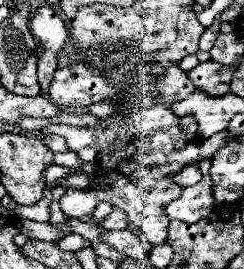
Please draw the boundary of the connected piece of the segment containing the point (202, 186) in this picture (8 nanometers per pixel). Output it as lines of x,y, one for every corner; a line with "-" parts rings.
202,159
200,169
202,169
204,177
196,185
186,187
182,191
180,199
172,201
166,207
166,213
170,219
180,219
184,223
196,223
202,217
206,217
208,211
212,211
214,197
212,197
212,179
210,179
210,159

